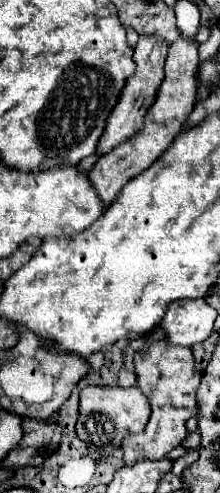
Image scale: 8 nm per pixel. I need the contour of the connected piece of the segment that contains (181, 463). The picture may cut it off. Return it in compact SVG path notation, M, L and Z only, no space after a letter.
M199 448L196 450L192 451L192 453L186 454L185 456L177 459L172 468L172 473L175 474L176 476L180 476L183 472L183 470L198 460L199 458Z

